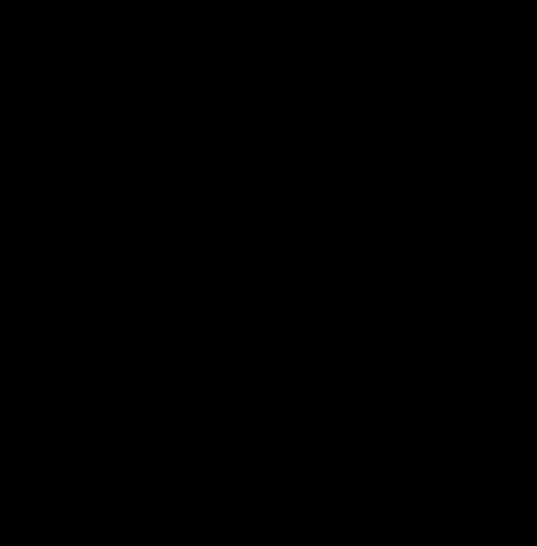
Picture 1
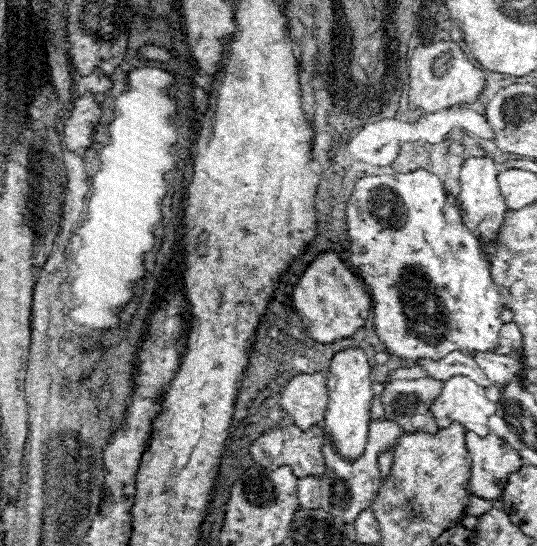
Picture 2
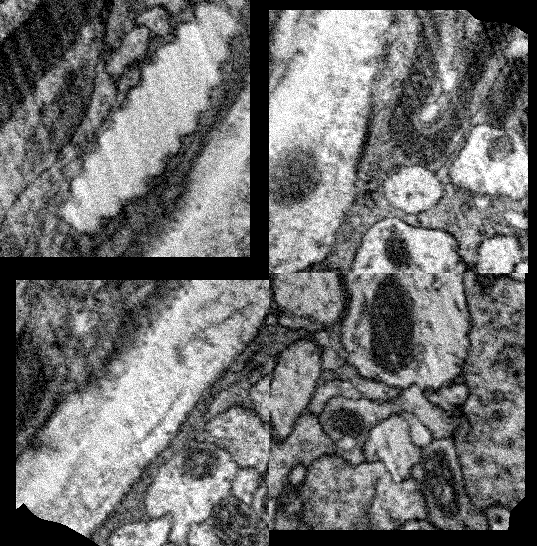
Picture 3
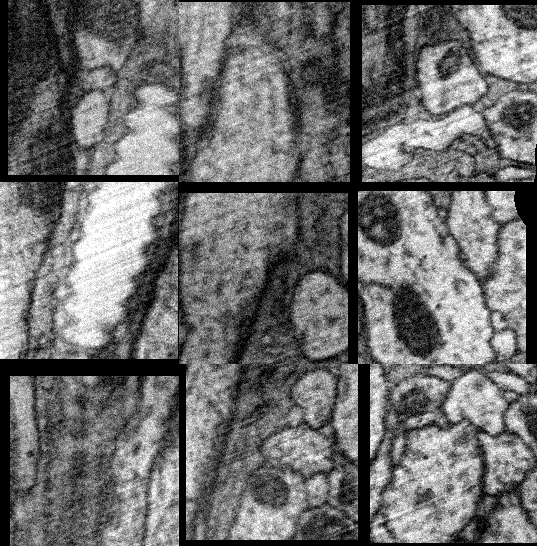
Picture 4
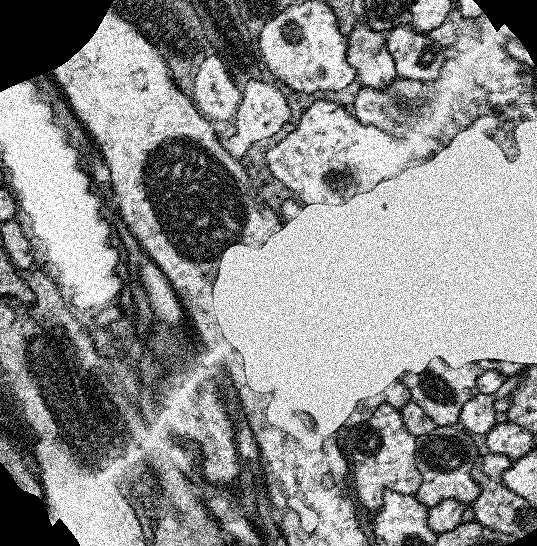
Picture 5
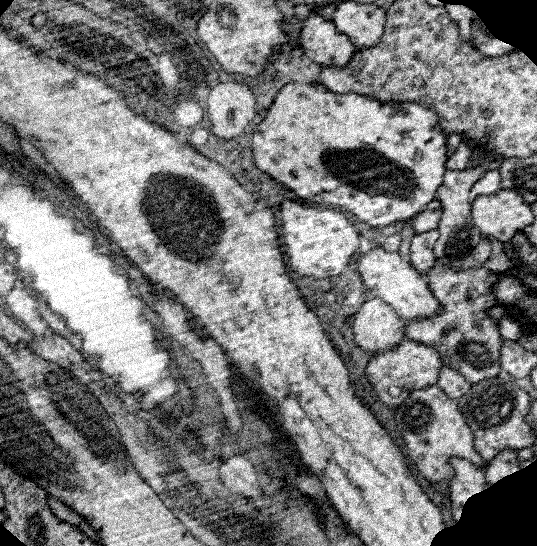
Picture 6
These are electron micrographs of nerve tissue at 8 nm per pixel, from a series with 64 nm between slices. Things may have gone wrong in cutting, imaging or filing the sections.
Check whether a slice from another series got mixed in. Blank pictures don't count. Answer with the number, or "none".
none

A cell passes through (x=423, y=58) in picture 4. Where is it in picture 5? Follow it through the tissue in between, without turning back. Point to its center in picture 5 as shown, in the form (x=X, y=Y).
(x=302, y=47)

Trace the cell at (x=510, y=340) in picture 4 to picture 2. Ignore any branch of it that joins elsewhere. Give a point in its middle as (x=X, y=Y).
(x=509, y=337)

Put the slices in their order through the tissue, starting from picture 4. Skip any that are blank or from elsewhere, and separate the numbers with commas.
4, 2, 3, 6, 5

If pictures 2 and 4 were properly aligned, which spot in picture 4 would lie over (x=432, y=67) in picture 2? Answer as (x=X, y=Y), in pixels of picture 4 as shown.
(x=435, y=72)

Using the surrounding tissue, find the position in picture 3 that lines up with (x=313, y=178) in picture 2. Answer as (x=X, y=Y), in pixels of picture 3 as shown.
(x=342, y=203)

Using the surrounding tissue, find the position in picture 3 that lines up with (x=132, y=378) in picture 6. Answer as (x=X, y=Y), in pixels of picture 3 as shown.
(x=100, y=168)

